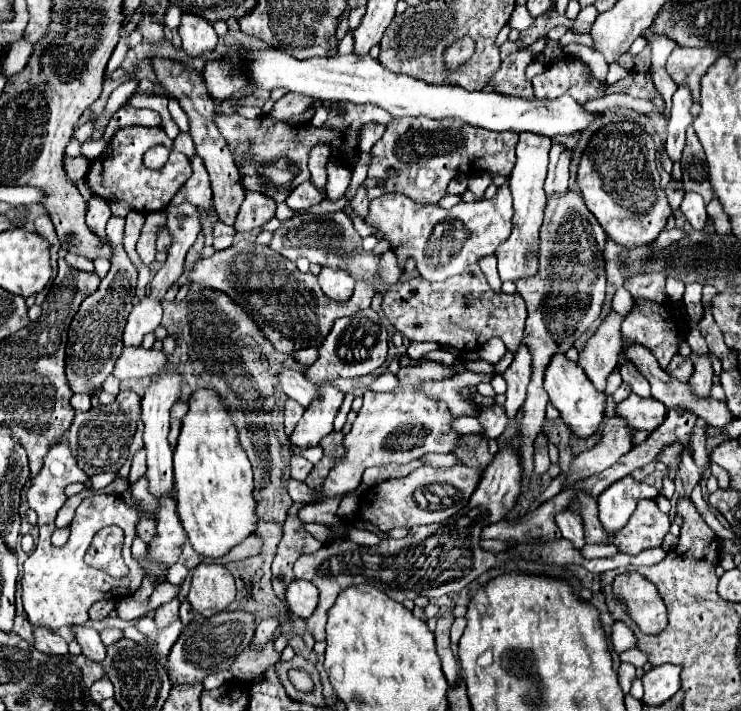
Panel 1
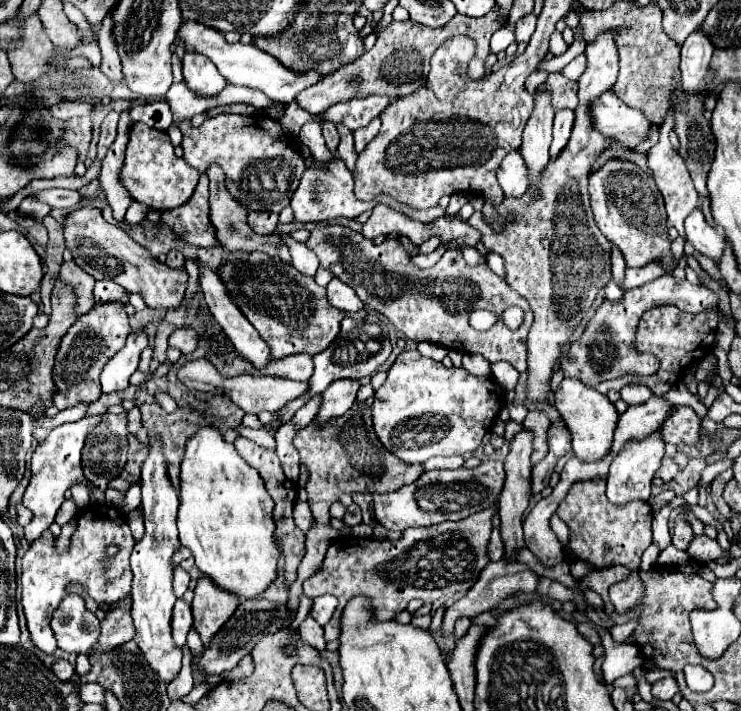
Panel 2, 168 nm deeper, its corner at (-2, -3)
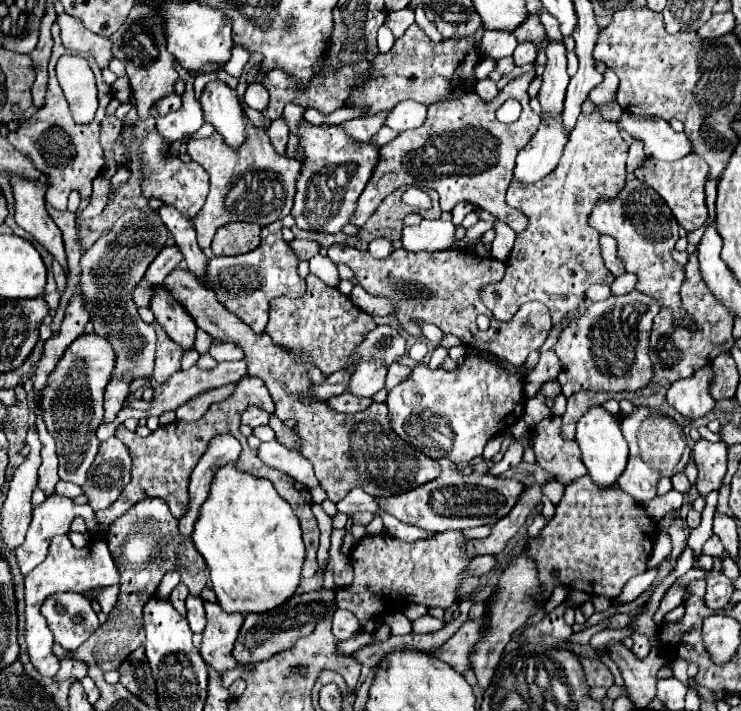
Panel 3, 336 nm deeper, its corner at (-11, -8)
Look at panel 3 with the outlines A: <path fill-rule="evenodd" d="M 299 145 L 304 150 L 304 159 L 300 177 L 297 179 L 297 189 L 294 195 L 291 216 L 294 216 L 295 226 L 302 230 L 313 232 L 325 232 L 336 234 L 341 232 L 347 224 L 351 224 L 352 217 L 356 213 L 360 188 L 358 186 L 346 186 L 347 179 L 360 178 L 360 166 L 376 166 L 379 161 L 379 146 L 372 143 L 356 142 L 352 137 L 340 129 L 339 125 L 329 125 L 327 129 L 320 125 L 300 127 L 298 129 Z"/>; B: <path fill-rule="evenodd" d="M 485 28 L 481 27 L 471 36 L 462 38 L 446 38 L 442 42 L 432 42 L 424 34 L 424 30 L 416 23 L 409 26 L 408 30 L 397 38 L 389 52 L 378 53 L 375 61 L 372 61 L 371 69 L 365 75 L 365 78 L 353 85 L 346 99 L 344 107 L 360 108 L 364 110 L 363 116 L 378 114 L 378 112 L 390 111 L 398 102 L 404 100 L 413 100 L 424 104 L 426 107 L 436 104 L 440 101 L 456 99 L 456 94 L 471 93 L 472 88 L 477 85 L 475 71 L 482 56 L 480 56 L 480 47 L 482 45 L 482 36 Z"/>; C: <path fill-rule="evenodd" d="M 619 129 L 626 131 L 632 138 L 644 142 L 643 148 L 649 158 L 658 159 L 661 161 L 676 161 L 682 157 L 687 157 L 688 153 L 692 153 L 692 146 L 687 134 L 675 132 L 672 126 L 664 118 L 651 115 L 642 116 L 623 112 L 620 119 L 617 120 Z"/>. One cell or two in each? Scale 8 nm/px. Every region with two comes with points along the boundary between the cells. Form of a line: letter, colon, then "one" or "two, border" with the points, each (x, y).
A: one
B: one
C: one

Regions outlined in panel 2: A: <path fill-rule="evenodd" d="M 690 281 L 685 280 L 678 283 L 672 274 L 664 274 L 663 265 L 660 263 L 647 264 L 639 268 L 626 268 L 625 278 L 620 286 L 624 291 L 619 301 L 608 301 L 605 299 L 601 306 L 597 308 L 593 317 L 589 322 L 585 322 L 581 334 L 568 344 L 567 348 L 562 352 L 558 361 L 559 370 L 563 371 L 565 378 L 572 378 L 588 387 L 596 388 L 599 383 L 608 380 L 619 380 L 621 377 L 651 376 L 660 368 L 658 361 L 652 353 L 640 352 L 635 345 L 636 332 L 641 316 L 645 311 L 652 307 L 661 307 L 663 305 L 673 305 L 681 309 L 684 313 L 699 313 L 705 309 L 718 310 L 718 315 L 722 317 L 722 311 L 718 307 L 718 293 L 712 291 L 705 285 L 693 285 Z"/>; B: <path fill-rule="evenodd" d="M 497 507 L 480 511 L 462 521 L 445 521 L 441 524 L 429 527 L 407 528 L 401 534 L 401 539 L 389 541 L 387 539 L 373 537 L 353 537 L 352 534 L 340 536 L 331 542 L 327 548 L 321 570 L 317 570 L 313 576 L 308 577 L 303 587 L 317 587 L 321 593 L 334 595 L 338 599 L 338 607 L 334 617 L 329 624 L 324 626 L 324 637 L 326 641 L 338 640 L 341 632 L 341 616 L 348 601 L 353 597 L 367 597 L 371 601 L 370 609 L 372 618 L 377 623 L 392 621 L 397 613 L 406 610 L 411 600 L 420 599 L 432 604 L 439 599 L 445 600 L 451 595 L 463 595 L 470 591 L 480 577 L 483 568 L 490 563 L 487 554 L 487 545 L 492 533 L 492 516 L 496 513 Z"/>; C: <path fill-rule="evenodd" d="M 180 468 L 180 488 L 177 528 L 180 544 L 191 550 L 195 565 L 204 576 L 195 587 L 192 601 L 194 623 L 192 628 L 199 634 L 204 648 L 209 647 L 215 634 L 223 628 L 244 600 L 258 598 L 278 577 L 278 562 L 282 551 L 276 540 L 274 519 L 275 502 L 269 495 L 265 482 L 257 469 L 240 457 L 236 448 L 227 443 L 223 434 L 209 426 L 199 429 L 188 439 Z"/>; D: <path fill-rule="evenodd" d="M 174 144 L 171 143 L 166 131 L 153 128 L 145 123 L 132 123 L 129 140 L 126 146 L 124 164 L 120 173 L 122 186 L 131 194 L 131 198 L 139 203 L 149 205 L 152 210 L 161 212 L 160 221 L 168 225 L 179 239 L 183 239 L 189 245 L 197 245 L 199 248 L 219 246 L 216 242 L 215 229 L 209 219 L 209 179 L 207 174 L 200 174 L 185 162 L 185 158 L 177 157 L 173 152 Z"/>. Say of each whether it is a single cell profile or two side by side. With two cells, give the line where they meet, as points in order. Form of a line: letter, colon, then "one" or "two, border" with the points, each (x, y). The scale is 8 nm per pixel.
A: two, border (663, 275), (629, 288), (624, 292)
B: one
C: two, border (204, 576), (217, 587), (230, 592), (240, 601)
D: two, border (200, 174), (198, 183), (190, 198), (184, 204), (161, 212)

